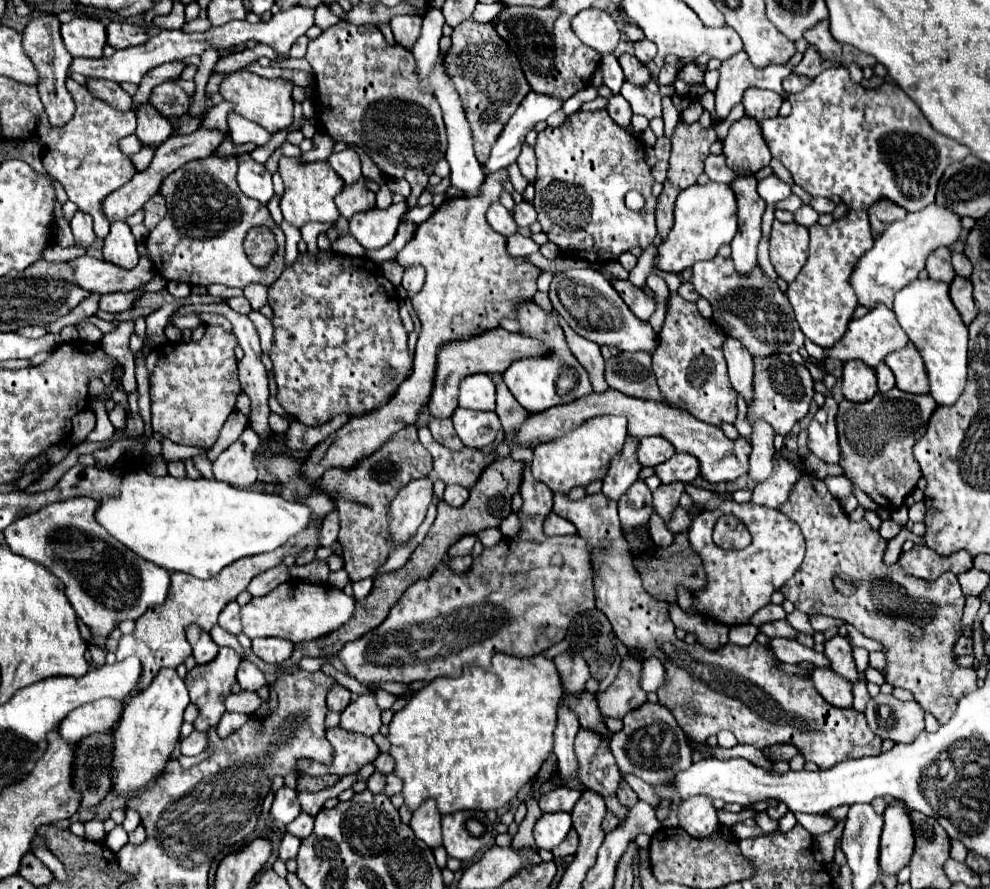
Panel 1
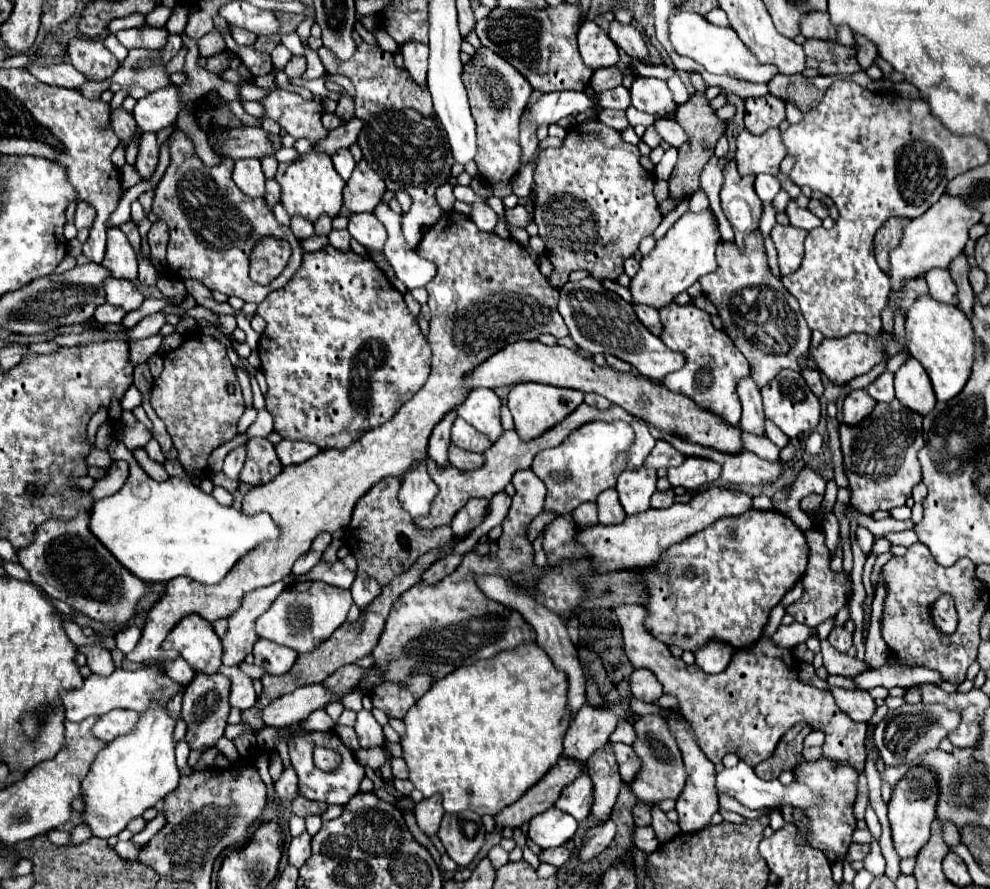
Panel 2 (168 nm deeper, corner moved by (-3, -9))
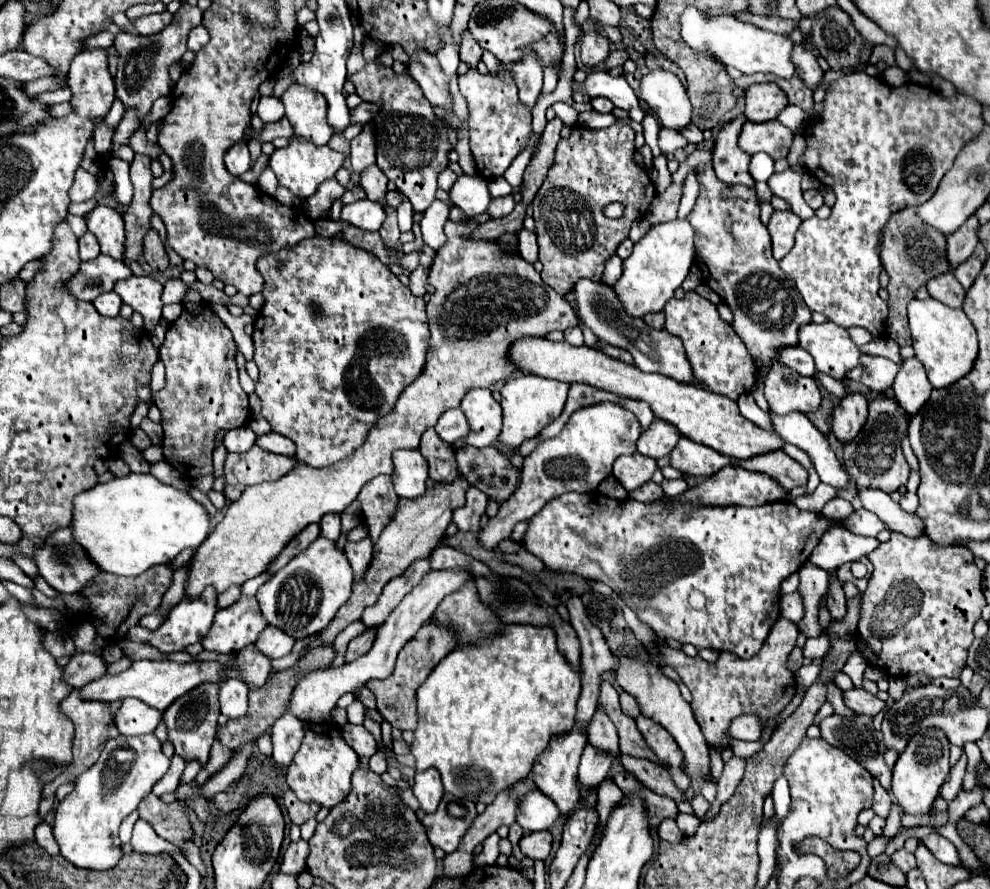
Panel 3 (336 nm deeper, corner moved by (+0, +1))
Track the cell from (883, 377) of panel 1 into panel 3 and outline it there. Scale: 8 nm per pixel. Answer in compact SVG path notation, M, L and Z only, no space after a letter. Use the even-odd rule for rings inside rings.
M865 354L861 358L861 368L855 368L853 372L849 372L849 378L865 384L873 392L883 394L887 388L891 388L895 374L897 374L897 368L899 366L889 358Z

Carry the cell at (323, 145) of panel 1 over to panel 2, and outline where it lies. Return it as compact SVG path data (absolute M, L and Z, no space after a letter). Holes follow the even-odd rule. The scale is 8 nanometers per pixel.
M352 118L346 126L330 130L330 134L324 140L320 140L316 148L326 154L334 154L340 148L350 148L356 142L362 126L364 126L364 122L360 122L360 118Z

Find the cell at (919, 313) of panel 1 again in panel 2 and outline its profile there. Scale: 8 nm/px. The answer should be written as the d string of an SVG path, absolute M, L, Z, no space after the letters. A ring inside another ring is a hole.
M920 296L906 314L906 348L928 372L940 402L952 400L966 386L972 374L974 330L960 308L940 304L932 296Z

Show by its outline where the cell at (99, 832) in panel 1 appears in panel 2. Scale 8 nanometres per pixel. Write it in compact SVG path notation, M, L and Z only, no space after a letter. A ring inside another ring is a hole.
M74 826L68 834L70 834L70 842L68 842L68 846L76 846L76 844L86 842L88 838L92 838L92 832L90 832L88 826Z

